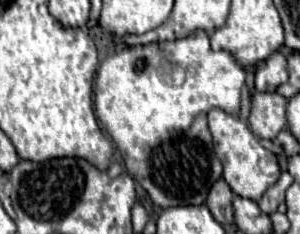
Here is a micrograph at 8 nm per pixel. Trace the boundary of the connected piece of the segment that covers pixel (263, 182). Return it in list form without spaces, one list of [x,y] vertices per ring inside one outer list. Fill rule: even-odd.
[[[214,108],[208,112],[208,126],[214,138],[214,152],[218,160],[224,166],[224,180],[230,184],[232,192],[236,192],[242,198],[260,200],[266,188],[270,188],[280,178],[280,164],[274,152],[266,150],[258,138],[250,132],[248,124],[220,108]]]

